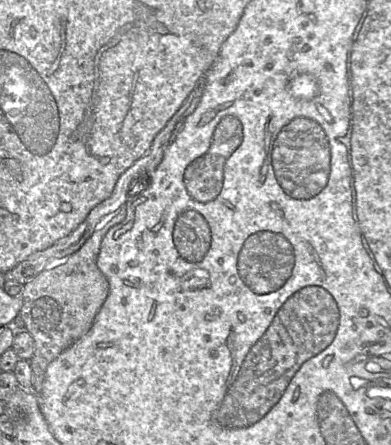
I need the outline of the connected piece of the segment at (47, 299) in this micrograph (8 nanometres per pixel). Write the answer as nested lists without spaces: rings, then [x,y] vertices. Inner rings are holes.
[[[123,206],[66,260],[45,269],[23,285],[20,316],[34,339],[34,354],[30,364],[32,391],[37,396],[42,391],[48,365],[89,331],[108,295],[109,285],[97,266],[97,257],[105,234],[111,227],[122,222],[125,217],[126,206]]]

